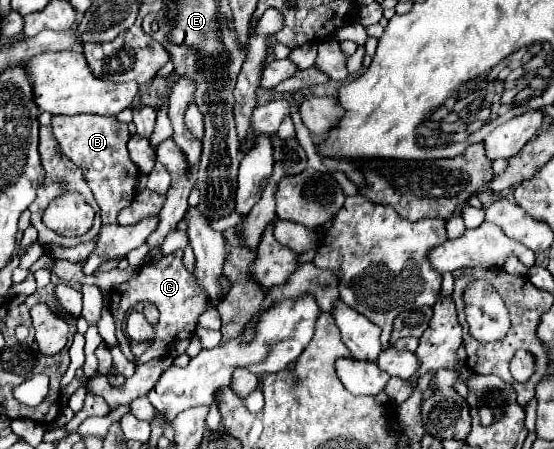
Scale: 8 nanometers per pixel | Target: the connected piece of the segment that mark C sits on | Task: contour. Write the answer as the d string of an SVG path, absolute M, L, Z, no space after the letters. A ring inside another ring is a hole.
M177 249L175 253L161 257L157 263L145 263L131 281L121 283L117 289L113 289L111 301L113 301L111 303L111 313L113 313L115 321L119 347L126 358L134 363L137 363L139 359L141 359L141 363L145 363L145 361L151 361L155 357L165 357L175 341L187 339L187 337L193 335L199 315L209 307L207 295L203 295L203 291L199 291L199 283L195 283L195 277L183 265L183 249ZM143 301L153 303L159 309L161 319L159 319L159 325L155 329L155 343L138 359L131 351L130 341L125 335L122 325L125 313L133 305L143 303Z

